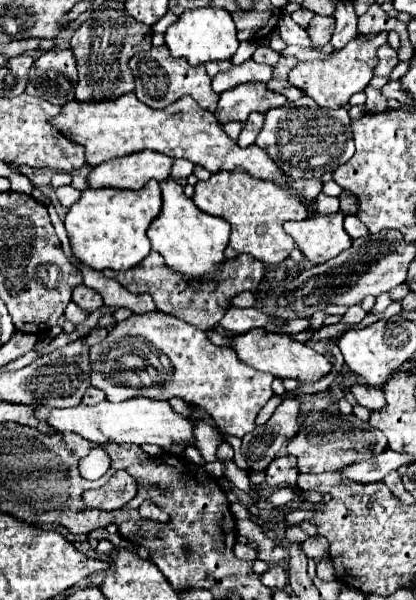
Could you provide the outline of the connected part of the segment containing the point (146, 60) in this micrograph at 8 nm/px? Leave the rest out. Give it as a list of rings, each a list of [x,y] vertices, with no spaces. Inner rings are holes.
[[[158,46],[152,48],[148,52],[140,52],[138,56],[134,56],[130,60],[130,68],[136,80],[136,96],[140,102],[146,102],[150,108],[166,108],[170,104],[174,104],[176,100],[180,100],[182,96],[190,94],[202,108],[214,112],[216,104],[218,104],[218,94],[212,90],[210,86],[210,76],[206,74],[204,66],[190,66],[186,60],[182,58],[174,58],[170,56],[166,46]]]

